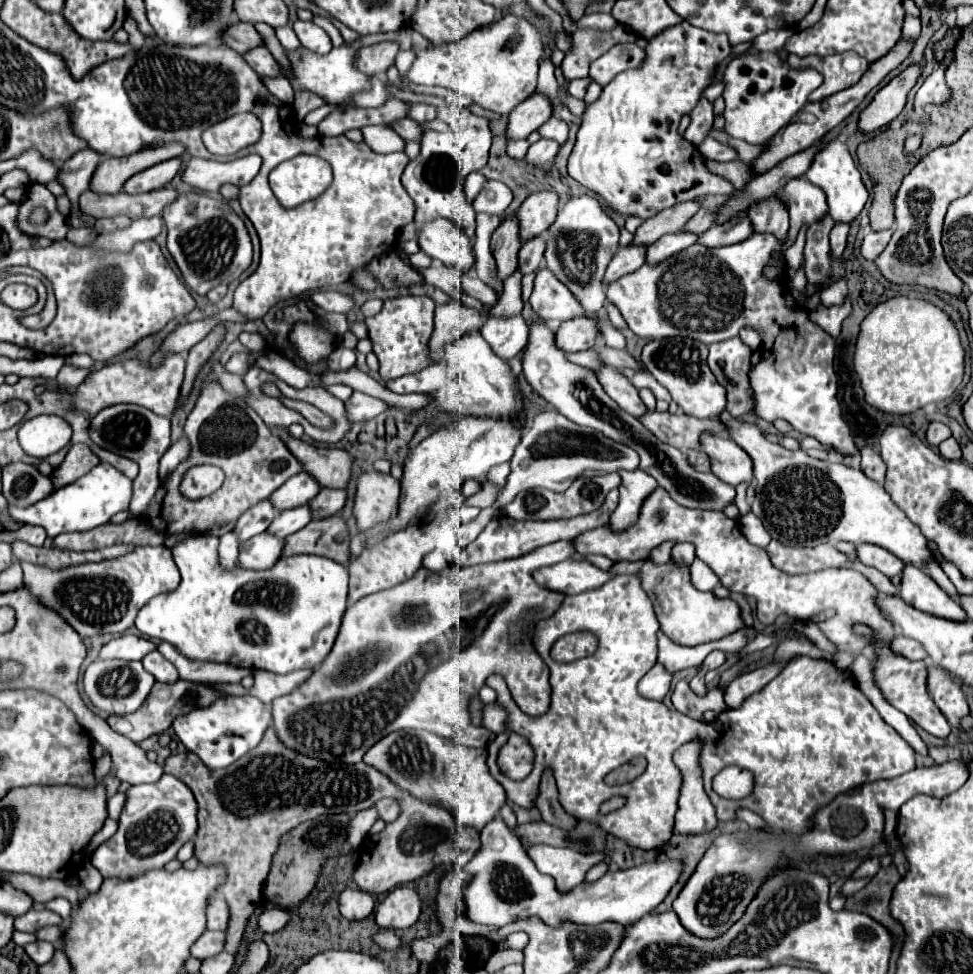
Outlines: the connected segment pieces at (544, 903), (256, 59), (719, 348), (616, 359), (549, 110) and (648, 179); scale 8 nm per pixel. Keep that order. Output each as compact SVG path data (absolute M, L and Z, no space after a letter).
M495 816L489 826L481 830L481 844L481 850L467 864L473 880L465 888L465 914L473 922L497 928L527 916L539 916L551 926L559 926L563 920L571 920L575 924L601 924L605 920L631 924L667 898L671 888L679 882L685 866L681 858L645 862L629 870L609 872L593 884L579 884L563 896L557 892L553 878L535 868L531 858L521 848L519 838L509 830L501 816Z
M265 46L253 48L253 50L247 52L243 58L249 62L249 66L251 66L259 76L265 76L265 78L279 78L279 76L283 76L279 64L275 62L275 58L271 56L271 52L269 52Z
M739 338L709 346L709 368L727 390L725 410L733 418L753 410L753 396L747 376L749 372L741 372L749 368L749 356L751 350Z
M597 346L595 350L599 350L601 354L601 360L609 366L615 366L615 368L633 368L633 370L641 370L643 364L637 362L633 356L629 356L625 350L613 350L613 348L607 348L607 346Z
M543 92L531 94L525 98L511 114L507 124L507 138L525 140L531 132L535 132L543 122L547 122L553 116L553 104L551 98Z
M681 22L655 38L647 44L647 58L641 68L627 70L611 80L597 102L589 104L583 122L577 132L575 148L569 156L569 176L575 178L585 188L593 190L601 196L609 208L621 216L637 216L637 218L651 218L661 210L675 206L685 200L693 200L705 194L727 194L735 192L735 186L727 182L727 178L719 178L711 174L707 166L703 166L705 158L699 154L697 146L685 140L679 134L679 120L683 114L695 108L701 90L709 84L709 78L719 62L729 58L731 44L727 34L707 32L703 28L691 26L689 22Z

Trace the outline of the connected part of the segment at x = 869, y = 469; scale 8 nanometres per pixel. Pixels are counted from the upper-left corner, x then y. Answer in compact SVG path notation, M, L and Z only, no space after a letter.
M865 446L861 450L861 470L865 472L865 476L875 480L877 484L883 484L883 480L885 480L885 464L883 464L879 452L873 450L871 446Z

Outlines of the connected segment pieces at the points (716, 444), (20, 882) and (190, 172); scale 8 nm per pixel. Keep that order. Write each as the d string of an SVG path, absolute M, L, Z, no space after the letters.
M703 436L703 452L711 458L711 472L731 486L753 480L751 458L743 452L741 446L735 446L731 438L721 436Z
M15 874L7 876L7 882L11 886L27 892L35 904L45 904L56 897L67 898L73 906L79 906L81 900L85 898L85 892L77 886L69 886L63 880L43 880L43 878L33 878L29 874Z
M255 154L235 158L229 162L193 158L183 170L183 182L203 192L213 192L227 182L235 186L245 186L259 174L259 170L261 170L261 158Z

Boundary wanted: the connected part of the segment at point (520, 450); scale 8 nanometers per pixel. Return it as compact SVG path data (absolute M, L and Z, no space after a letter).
M543 410L535 416L533 426L521 436L521 442L517 444L515 454L511 458L511 474L503 490L499 490L493 508L503 510L507 504L515 500L519 492L535 486L563 492L579 476L601 476L601 474L617 472L619 468L635 470L637 466L639 466L639 456L629 446L613 442L593 428L585 428L575 422L569 422L559 412Z

